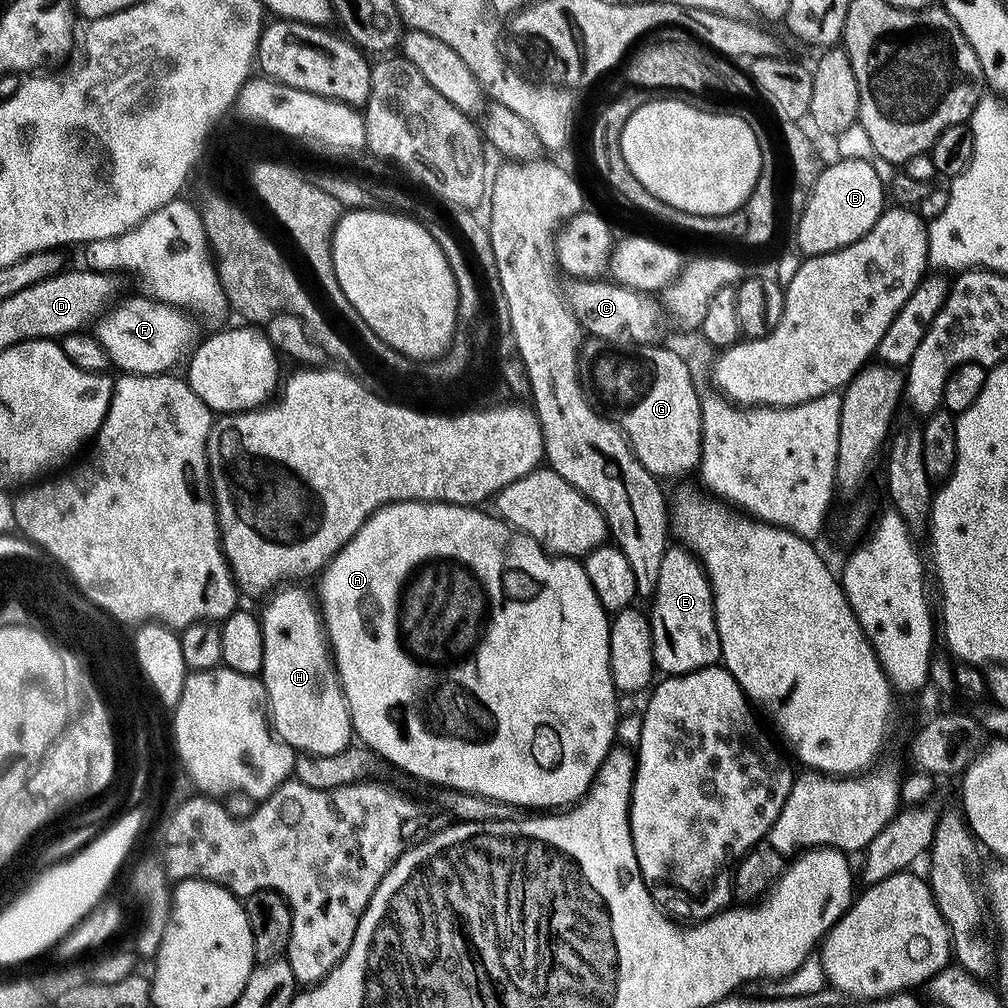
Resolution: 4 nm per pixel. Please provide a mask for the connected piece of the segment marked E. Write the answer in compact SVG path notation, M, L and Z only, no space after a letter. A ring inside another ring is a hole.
M670 546L662 554L662 570L658 570L658 586L650 604L654 662L661 673L684 676L699 668L711 668L721 659L712 587L693 552L683 546Z

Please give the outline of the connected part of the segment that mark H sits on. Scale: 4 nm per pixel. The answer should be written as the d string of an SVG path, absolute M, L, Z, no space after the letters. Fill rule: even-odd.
M284 586L267 597L264 613L259 613L262 630L262 670L266 708L275 735L297 753L310 756L338 754L353 743L352 715L344 697L344 687L336 675L336 661L328 642L328 634L318 607L318 600L304 588Z

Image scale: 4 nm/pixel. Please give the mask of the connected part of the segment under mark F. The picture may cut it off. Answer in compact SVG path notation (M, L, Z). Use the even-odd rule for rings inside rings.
M147 294L132 296L118 304L109 307L95 321L94 335L96 341L106 350L109 361L113 365L117 364L121 373L159 376L167 373L171 369L168 367L193 347L197 339L196 324L192 321L195 319L185 309L164 304Z

